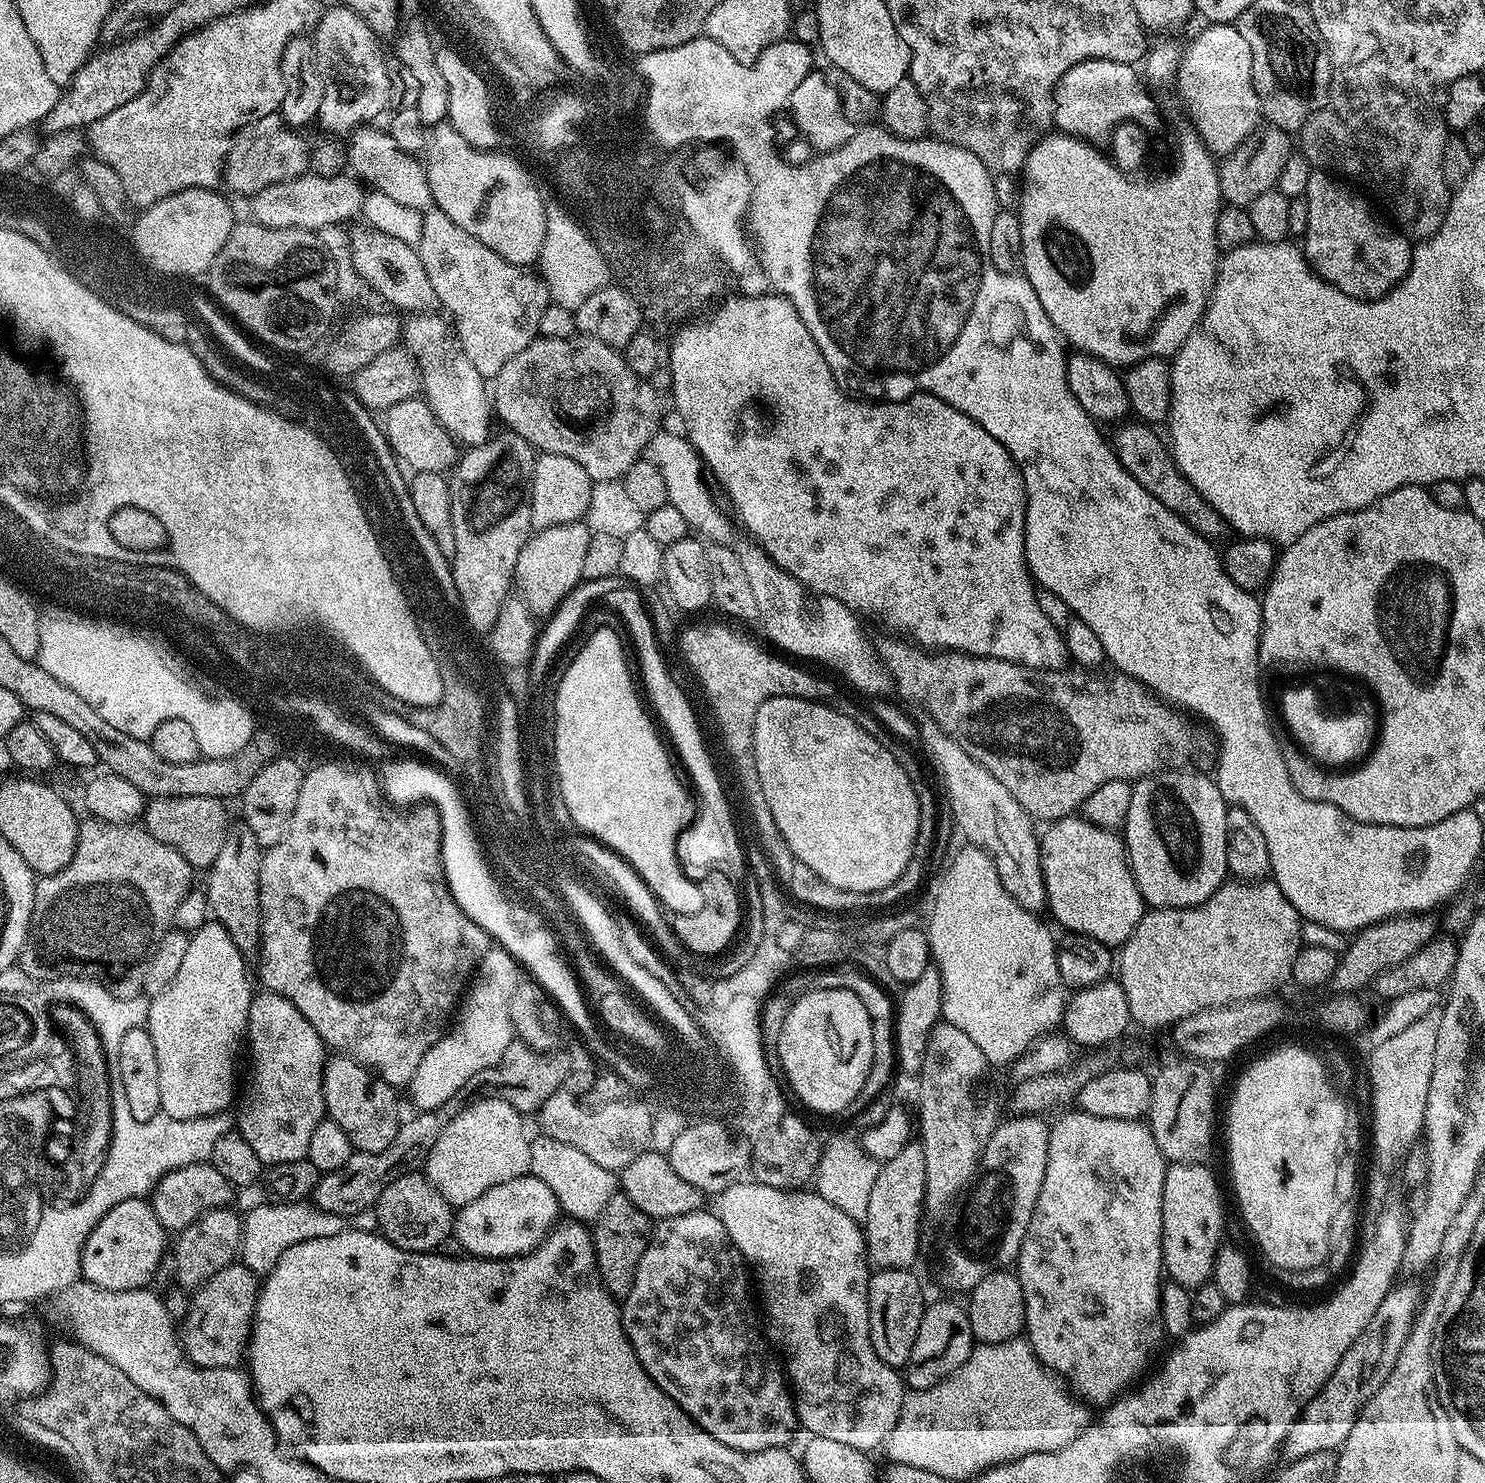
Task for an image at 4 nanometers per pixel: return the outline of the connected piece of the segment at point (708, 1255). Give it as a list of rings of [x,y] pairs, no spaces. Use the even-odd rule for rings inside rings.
[[[701,1210],[661,1220],[653,1227],[642,1262],[638,1262],[634,1286],[622,1300],[624,1332],[646,1374],[718,1442],[739,1452],[788,1448],[792,1435],[798,1432],[794,1396],[785,1369],[762,1327],[757,1301],[752,1301],[748,1272],[750,1276],[749,1265],[733,1246],[715,1211]]]

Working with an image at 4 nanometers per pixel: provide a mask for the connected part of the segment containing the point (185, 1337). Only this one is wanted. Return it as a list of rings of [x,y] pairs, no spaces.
[[[234,1262],[218,1270],[218,1274],[210,1278],[210,1282],[191,1293],[188,1313],[184,1315],[178,1328],[180,1342],[184,1345],[184,1355],[199,1368],[237,1367],[248,1351],[257,1295],[257,1273],[245,1268],[243,1263]]]

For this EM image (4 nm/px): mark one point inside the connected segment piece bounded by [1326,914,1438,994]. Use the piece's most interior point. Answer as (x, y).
(1371, 951)

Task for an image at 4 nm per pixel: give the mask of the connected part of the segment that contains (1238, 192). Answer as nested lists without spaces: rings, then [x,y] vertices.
[[[1261,126],[1252,133],[1238,150],[1219,161],[1220,199],[1225,205],[1234,208],[1249,208],[1254,198],[1273,191],[1278,182],[1278,174],[1286,166],[1286,158],[1294,155],[1294,140],[1289,133],[1280,128]]]

